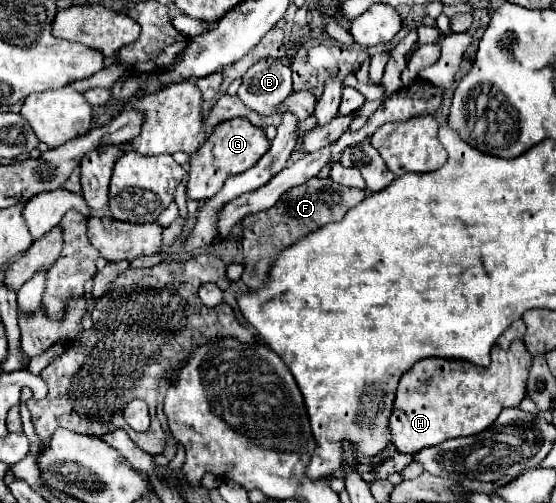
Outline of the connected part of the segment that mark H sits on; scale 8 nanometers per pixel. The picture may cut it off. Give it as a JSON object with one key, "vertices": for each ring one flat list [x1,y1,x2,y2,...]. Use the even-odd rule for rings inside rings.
{"vertices":[[513,340,507,350,493,346,491,350,491,364,487,368,475,366,465,360,449,360,449,358,425,358,419,360,411,370,407,370,401,376,397,398,393,404,391,414,391,438,395,442,395,448,403,454,417,454,423,450,423,446,435,446,439,442,459,438,459,436,471,436,483,432,487,426,495,422,499,412,503,408,515,408,525,396,527,386,527,372,531,368,533,356,525,348,523,340]]}

